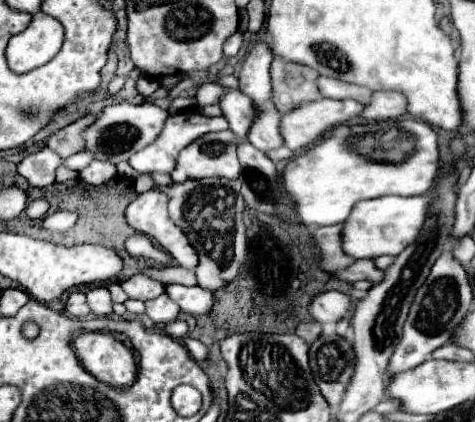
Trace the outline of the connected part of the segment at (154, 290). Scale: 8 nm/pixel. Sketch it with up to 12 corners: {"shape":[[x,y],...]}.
{"shape":[[144,274],[120,282],[136,300],[152,300],[164,292],[164,284]]}

